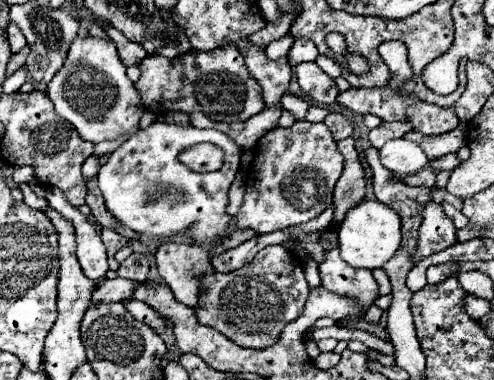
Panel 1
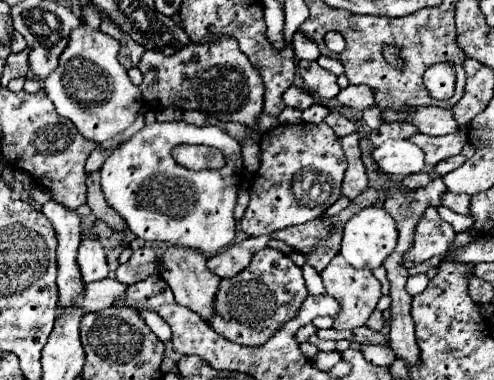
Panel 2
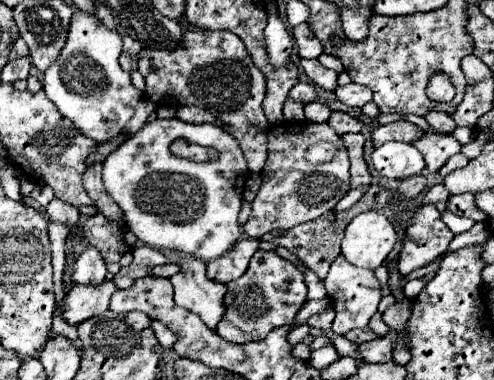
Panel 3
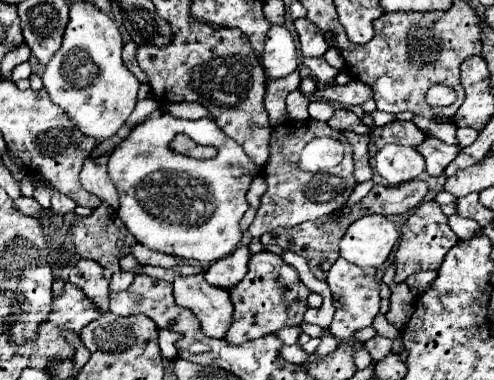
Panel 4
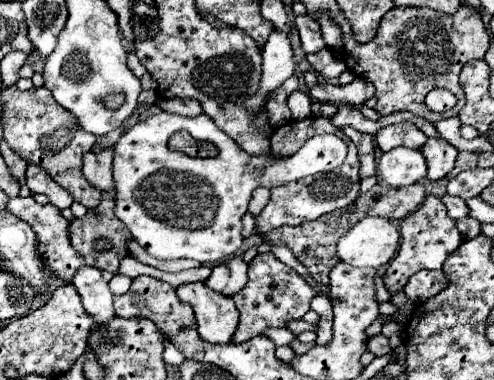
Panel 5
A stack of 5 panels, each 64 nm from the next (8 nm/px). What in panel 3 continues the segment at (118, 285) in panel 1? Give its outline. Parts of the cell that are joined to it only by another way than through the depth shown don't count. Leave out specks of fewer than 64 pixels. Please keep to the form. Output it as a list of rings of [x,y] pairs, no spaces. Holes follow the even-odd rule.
[[[106,280],[100,288],[88,288],[86,284],[76,284],[70,288],[68,296],[62,302],[62,316],[68,324],[78,326],[80,322],[100,316],[108,310],[110,298],[116,292],[116,284],[112,280]]]

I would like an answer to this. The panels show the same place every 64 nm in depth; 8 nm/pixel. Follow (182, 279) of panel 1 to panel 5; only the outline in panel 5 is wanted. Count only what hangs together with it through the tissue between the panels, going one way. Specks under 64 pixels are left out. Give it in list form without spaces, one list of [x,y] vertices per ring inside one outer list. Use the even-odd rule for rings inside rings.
[[[204,282],[182,284],[176,288],[176,296],[194,308],[196,324],[202,340],[212,344],[228,344],[236,326],[238,310],[230,296],[220,296],[212,292]]]

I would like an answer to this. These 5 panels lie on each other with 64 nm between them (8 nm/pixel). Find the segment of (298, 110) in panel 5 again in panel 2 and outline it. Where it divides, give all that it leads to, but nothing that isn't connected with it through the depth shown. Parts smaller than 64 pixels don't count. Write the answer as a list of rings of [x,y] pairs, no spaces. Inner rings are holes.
[[[284,108],[284,112],[278,116],[280,124],[298,124],[302,122],[302,112],[294,110],[294,108]]]

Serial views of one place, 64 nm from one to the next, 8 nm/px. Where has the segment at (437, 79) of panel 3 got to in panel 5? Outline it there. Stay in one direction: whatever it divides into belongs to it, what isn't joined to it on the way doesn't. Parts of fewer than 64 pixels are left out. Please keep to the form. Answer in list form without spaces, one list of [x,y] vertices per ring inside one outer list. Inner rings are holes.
[[[435,88],[428,92],[426,96],[426,106],[436,112],[445,112],[453,108],[457,103],[457,98],[444,88]]]

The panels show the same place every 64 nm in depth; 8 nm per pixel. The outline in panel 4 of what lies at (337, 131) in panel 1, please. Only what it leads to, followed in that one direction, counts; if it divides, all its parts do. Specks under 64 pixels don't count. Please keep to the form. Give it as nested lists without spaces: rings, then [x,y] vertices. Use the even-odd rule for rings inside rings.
[[[336,110],[334,116],[328,120],[328,126],[334,130],[340,130],[340,132],[346,132],[346,130],[352,130],[356,134],[368,132],[368,126],[350,110]]]

